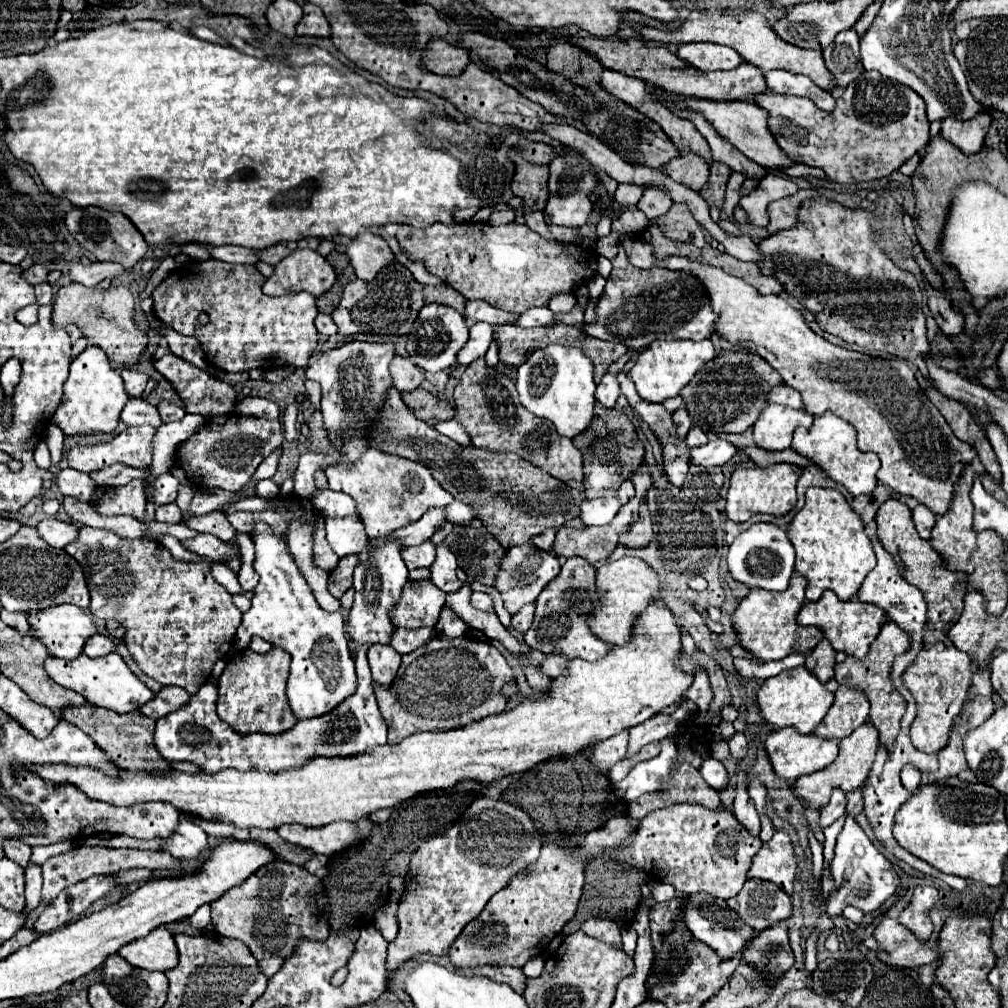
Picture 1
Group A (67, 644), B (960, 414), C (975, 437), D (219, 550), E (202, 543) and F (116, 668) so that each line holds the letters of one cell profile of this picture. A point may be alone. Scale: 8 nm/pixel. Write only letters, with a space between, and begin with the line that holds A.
A
B C
D E
F

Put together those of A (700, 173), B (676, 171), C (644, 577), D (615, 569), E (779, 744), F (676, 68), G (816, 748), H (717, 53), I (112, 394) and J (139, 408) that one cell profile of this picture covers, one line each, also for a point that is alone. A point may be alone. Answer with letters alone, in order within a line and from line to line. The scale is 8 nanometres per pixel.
A B
C D
E G
F
H
I
J

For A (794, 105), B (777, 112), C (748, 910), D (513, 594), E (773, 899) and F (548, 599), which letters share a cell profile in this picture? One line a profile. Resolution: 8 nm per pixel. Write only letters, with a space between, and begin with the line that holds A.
A B
C E
D
F

